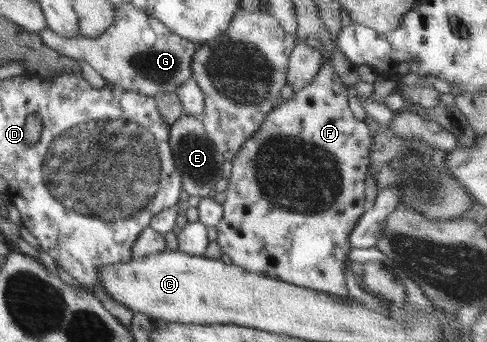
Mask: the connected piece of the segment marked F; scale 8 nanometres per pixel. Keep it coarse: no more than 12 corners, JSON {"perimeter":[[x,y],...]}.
{"perimeter":[[324,55],[230,160],[233,264],[353,299],[372,135]]}

